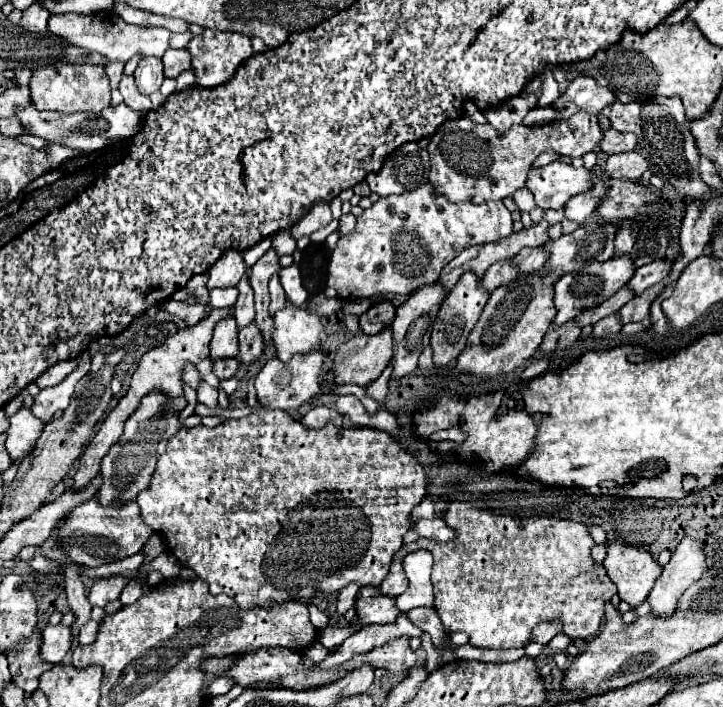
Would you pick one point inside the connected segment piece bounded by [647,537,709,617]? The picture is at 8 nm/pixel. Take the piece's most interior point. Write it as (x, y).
(688, 563)

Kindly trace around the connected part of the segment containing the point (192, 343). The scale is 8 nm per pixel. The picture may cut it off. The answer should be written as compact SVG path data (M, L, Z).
M213 309L209 317L201 319L197 325L193 327L187 327L183 331L177 331L175 335L171 335L161 347L155 347L151 349L149 353L143 355L133 379L131 379L131 385L129 385L129 391L125 393L125 397L119 401L119 405L109 413L109 417L101 423L101 429L99 433L95 435L95 439L91 441L91 445L83 451L83 457L79 461L79 469L75 473L75 481L71 485L73 491L79 491L83 487L87 487L99 473L99 465L101 465L101 459L105 457L107 449L119 439L119 433L123 433L123 425L127 421L127 417L139 407L139 401L151 391L151 389L161 389L165 391L167 395L171 397L181 397L183 395L183 387L181 387L181 373L183 373L183 367L185 363L199 363L201 359L209 357L209 341L211 341L211 335L213 335L213 325L217 325L219 317L225 317L227 311L233 311L233 309Z

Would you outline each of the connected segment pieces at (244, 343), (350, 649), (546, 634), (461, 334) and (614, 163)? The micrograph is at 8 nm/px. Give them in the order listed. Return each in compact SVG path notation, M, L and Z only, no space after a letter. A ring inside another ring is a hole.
M255 321L239 331L239 359L243 363L253 363L255 359L259 359L263 353L263 347L265 347L263 335L255 325Z
M401 613L395 623L389 623L389 625L365 625L363 629L355 631L339 647L337 653L329 655L325 661L321 661L315 667L317 669L331 669L331 667L337 667L337 665L341 665L341 663L350 660L354 655L367 653L375 649L377 645L385 645L387 641L391 641L395 637L401 637L401 635L421 637L422 634L423 631L415 627L405 613Z
M553 621L553 623L549 623L549 625L537 625L537 627L533 629L531 639L533 639L533 643L547 645L547 643L553 639L553 635L557 635L559 631L561 631L559 621Z
M473 271L463 273L461 279L457 281L457 285L451 289L447 301L443 301L439 315L433 323L431 345L433 345L433 363L437 367L445 367L459 357L459 353L463 351L463 345L467 341L467 333L471 333L471 329L475 327L475 321L479 319L479 313L483 311L487 299L489 299L489 291L481 285L477 275Z
M631 151L631 153L609 155L609 159L605 163L605 169L611 173L613 179L637 181L649 169L649 163L641 153Z

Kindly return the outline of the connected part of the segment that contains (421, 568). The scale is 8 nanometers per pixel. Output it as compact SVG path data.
M415 551L405 557L405 573L409 577L409 589L401 593L395 601L401 611L433 605L433 589L429 581L431 563L433 557L427 551Z

